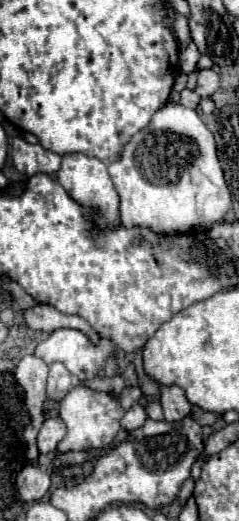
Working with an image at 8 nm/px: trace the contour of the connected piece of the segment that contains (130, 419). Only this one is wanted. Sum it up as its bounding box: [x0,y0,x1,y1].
[121,402,147,432]

